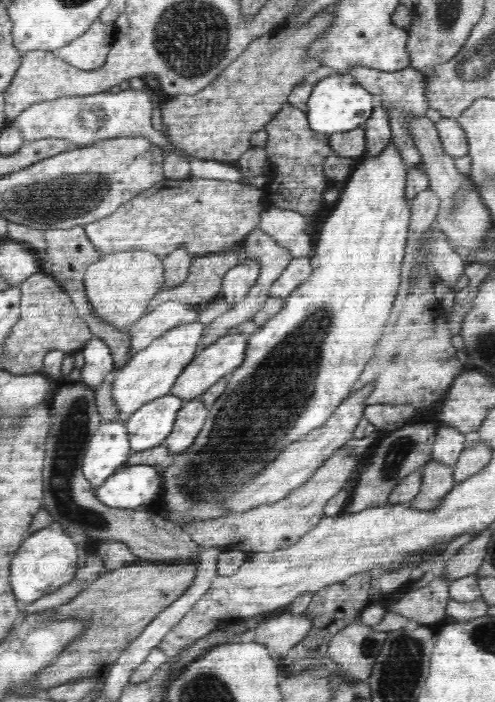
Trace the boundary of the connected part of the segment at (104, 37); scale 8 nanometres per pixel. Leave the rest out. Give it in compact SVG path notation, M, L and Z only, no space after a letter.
M98 18L85 34L52 52L57 58L80 70L98 70L108 60L118 36L116 24L105 24Z

